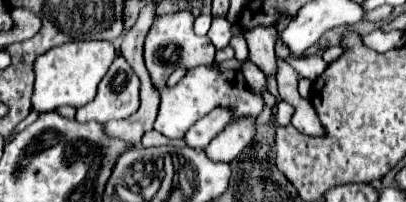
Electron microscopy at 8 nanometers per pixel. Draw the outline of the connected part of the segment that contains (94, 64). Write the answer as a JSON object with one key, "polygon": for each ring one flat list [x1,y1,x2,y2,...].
{"polygon":[[102,40,70,42,70,44,50,48,34,62,36,84,32,96,32,110,42,114,42,112,52,112,66,104,74,108,88,104,90,100,94,100,96,88,114,58,116,58,116,48,112,46,112,42,102,42]]}

